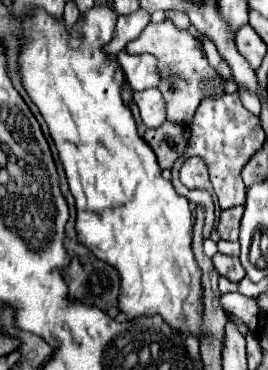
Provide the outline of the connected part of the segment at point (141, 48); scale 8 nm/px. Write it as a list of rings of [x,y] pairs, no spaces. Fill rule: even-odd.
[[[164,20],[160,24],[148,24],[136,40],[128,42],[126,52],[152,54],[158,58],[158,66],[160,66],[160,74],[162,74],[162,82],[158,88],[166,100],[166,112],[168,112],[166,118],[174,124],[190,124],[190,120],[202,100],[200,96],[224,94],[220,90],[204,86],[204,80],[216,78],[218,74],[214,72],[214,68],[210,68],[206,54],[202,50],[202,44],[188,30],[178,30],[172,20]]]

